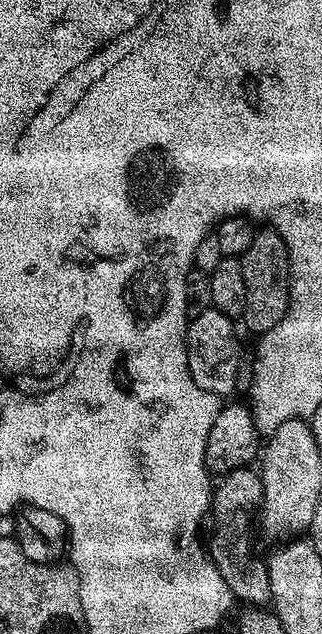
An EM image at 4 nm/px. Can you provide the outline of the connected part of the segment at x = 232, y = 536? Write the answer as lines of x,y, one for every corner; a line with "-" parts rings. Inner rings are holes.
252,466
236,468
233,472
223,473
219,477
219,480
212,493
212,506
210,509
212,541
207,541
206,551
211,556
214,566
218,566
218,574
222,574
226,586
230,586
232,595
237,601
245,600
243,603
248,606
267,605
272,599
272,595
270,594
270,574
268,573
267,563
263,559
256,560
253,562
252,568
248,568
247,562
244,561
244,555
248,552
248,535
252,532
252,520
254,524
253,513
259,509
260,501
264,495
264,487
260,481
259,471

